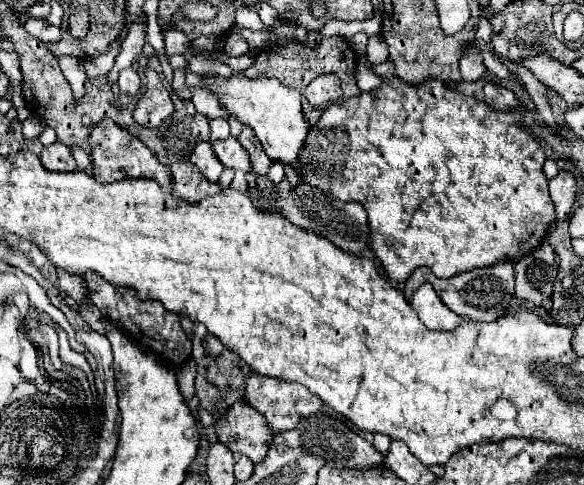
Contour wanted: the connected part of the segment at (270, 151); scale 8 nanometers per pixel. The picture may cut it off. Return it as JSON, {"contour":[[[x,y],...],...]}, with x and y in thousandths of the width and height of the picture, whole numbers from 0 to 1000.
{"contour":[[[399,155],[392,163],[385,159],[358,159],[358,163],[361,163],[361,175],[354,184],[375,200],[375,212],[392,233],[399,233],[413,254],[426,258],[437,270],[461,328],[498,332],[512,324],[512,315],[519,311],[519,291],[533,270],[533,254],[522,245],[522,233],[519,233],[512,188],[495,184],[461,159],[423,163],[420,155]]]}

